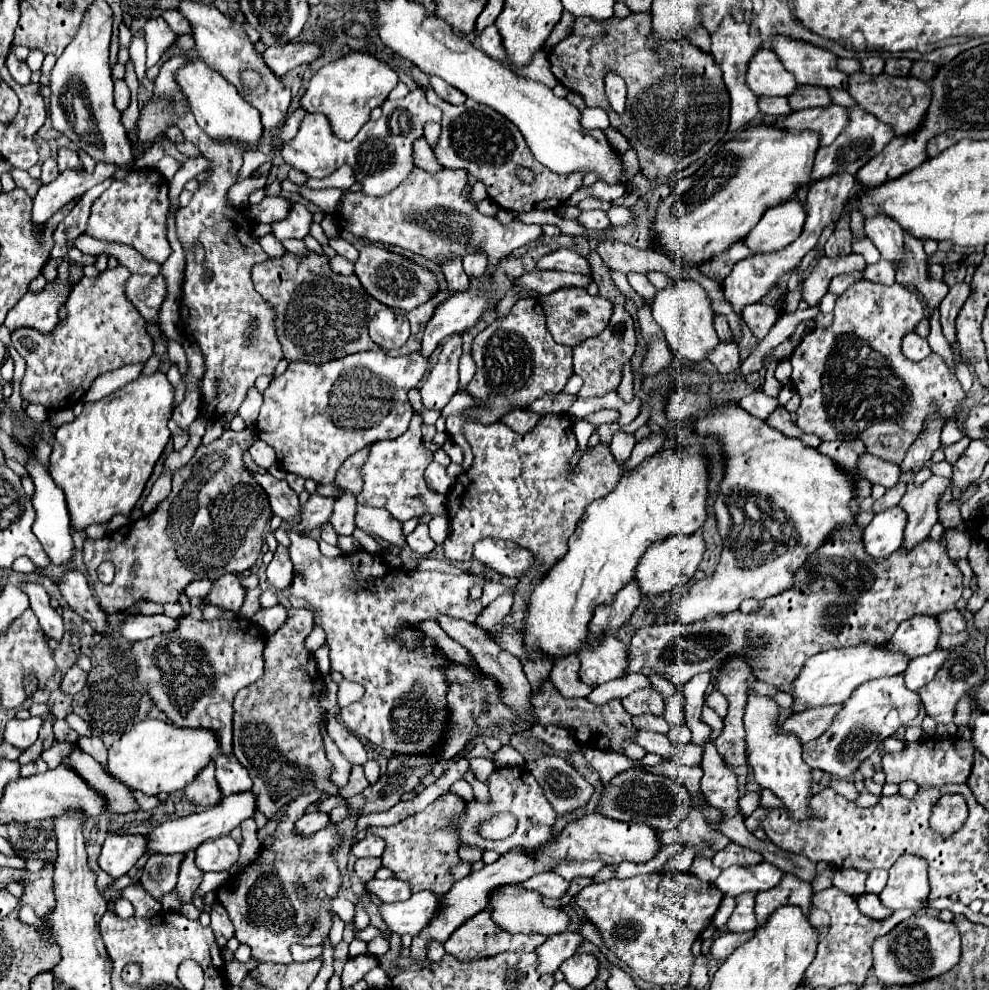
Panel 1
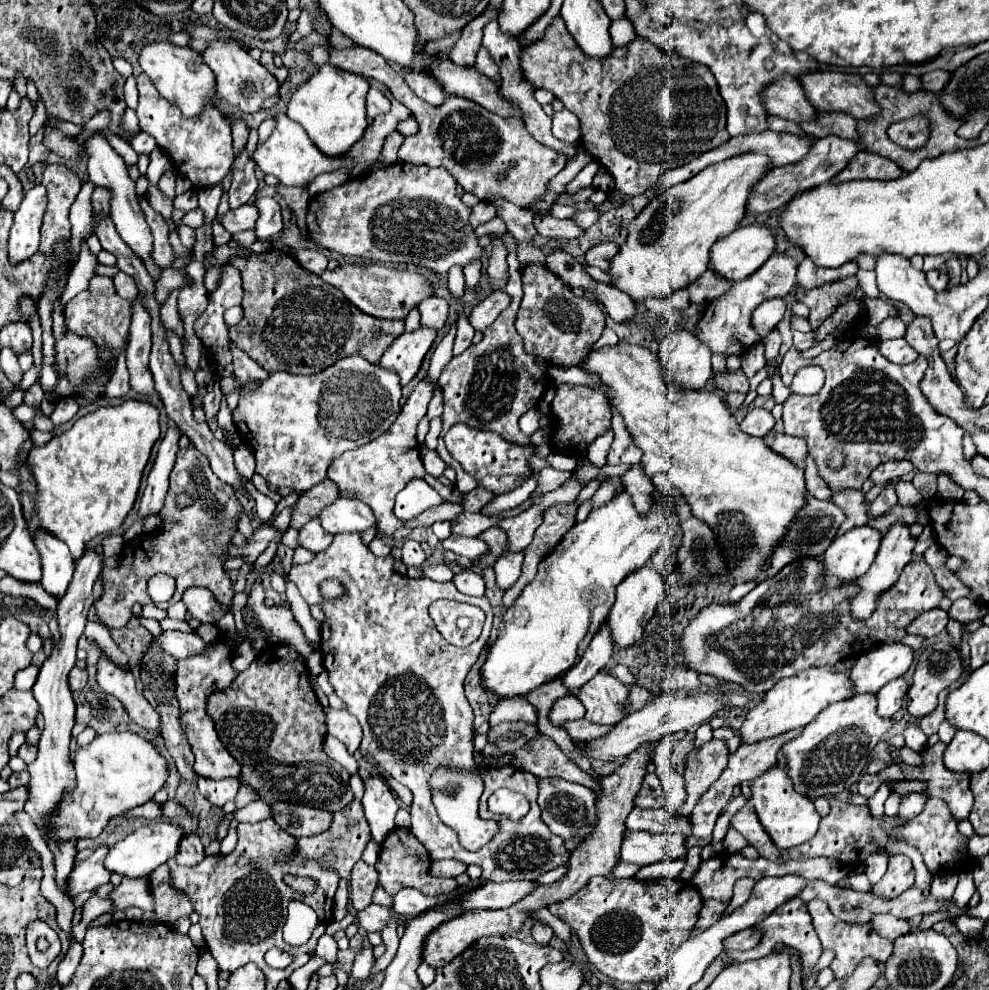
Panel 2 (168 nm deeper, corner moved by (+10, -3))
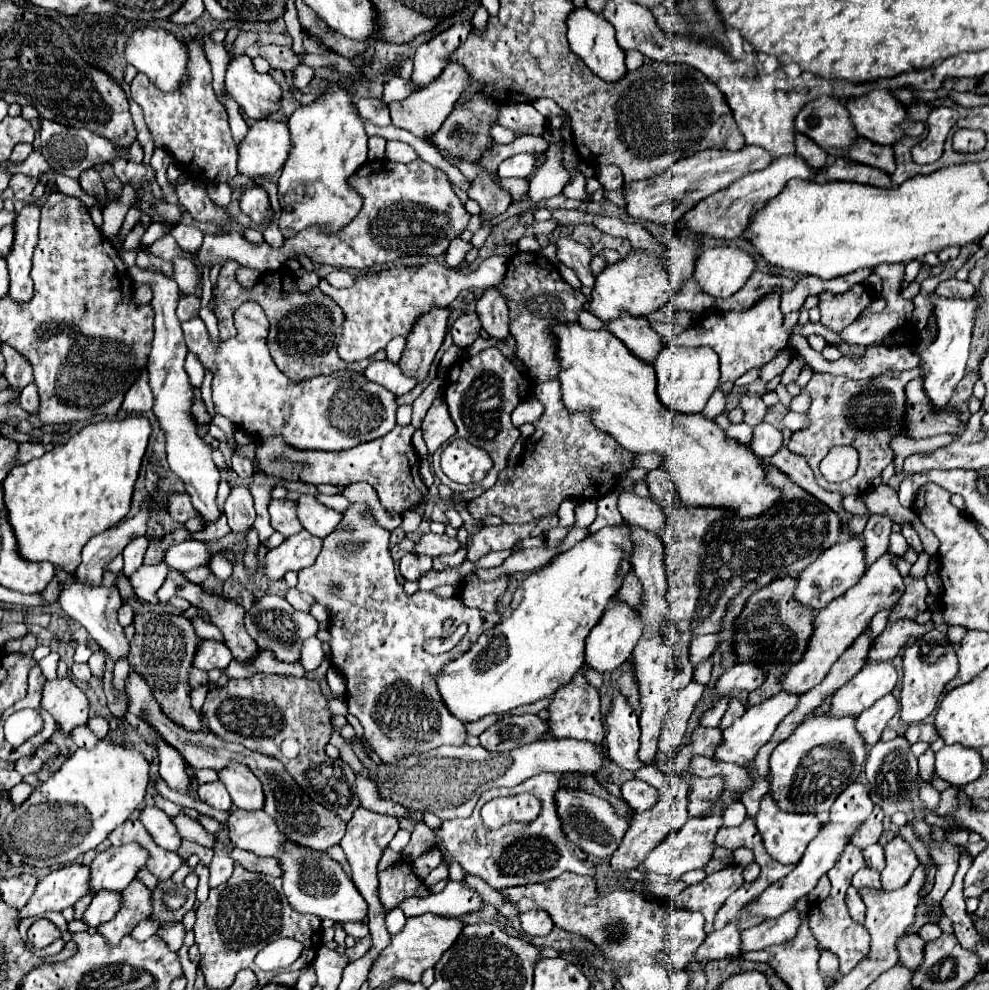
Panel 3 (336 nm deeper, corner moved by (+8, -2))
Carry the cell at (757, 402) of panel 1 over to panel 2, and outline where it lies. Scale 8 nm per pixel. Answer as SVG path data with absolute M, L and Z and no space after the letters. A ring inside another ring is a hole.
M765 407L751 409L745 415L745 419L741 421L741 429L753 437L765 437L773 429L773 425L775 425L775 419L773 419L771 411L767 411Z

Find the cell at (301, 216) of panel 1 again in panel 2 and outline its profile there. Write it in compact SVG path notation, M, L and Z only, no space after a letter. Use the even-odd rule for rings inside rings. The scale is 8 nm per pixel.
M259 197L255 201L255 205L259 209L259 221L255 227L255 235L257 235L257 239L267 241L283 229L281 207L273 197Z

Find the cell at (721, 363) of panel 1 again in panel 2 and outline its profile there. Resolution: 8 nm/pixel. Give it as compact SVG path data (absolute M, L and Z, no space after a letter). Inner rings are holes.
M723 369L721 373L713 373L713 383L717 389L729 393L729 391L743 391L747 393L749 391L749 383L747 383L747 377L741 369L737 371L729 371L729 369Z

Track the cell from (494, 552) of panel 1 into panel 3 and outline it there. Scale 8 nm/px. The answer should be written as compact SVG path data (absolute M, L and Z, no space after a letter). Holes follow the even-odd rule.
M427 532L427 534L421 534L419 542L415 542L415 546L413 546L411 552L437 558L441 554L453 554L457 548L459 548L459 542L455 538L449 538L447 534L439 536L439 534Z

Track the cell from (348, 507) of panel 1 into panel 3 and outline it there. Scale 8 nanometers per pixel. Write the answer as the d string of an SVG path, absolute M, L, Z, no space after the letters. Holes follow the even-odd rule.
M301 530L297 536L287 538L281 546L267 552L261 562L261 572L269 580L281 580L287 572L299 572L315 564L321 548L321 538L315 538L309 532Z

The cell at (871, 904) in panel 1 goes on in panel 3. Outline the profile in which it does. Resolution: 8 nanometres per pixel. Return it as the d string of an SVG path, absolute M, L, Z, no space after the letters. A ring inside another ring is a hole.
M901 936L897 950L899 950L899 962L913 970L921 966L925 942L919 936Z

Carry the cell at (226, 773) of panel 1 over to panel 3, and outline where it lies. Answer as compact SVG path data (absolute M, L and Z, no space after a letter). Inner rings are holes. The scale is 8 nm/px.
M213 782L213 784L201 784L199 790L197 790L199 798L203 802L207 802L209 806L213 806L215 810L223 810L223 812L229 812L231 810L231 796L225 788L225 784L221 782Z

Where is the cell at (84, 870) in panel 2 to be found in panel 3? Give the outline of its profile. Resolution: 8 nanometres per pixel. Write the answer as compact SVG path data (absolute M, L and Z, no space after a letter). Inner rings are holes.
M71 864L49 872L35 888L27 906L19 910L19 922L43 912L61 912L89 894L89 866Z

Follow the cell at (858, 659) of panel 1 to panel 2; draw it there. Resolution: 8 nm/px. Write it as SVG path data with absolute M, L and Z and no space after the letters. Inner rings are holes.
M811 667L795 673L795 677L785 677L775 685L771 691L765 693L763 701L755 705L741 727L743 743L755 743L767 737L775 737L779 733L805 727L811 723L829 703L843 701L851 697L855 689L851 689L851 677L847 671L841 669L829 669L829 667Z

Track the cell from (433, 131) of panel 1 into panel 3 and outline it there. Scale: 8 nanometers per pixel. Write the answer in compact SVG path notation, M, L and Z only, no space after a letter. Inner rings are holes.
M449 64L441 76L437 76L437 80L429 82L425 88L413 92L411 96L407 96L405 100L401 102L393 102L389 106L391 110L391 122L395 128L401 128L401 130L407 130L419 138L431 138L439 128L441 124L445 122L445 118L451 114L459 94L463 92L463 88L469 84L469 76L465 76L465 68L461 68L459 64Z

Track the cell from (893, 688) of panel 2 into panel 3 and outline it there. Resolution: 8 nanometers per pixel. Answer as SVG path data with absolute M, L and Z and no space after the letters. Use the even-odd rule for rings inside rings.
M887 694L881 700L877 700L871 708L867 708L861 716L857 716L855 728L863 736L867 746L873 746L881 740L881 732L887 726L887 722L895 716L895 712L897 700L893 698L893 694Z

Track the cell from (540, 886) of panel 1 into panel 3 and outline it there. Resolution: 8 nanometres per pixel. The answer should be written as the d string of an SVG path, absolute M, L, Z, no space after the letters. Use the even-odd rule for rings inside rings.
M449 880L439 894L429 894L425 898L419 896L407 898L401 904L401 910L405 912L407 918L427 912L439 916L463 916L479 908L481 908L481 898L473 890L469 890L467 886L455 880Z

